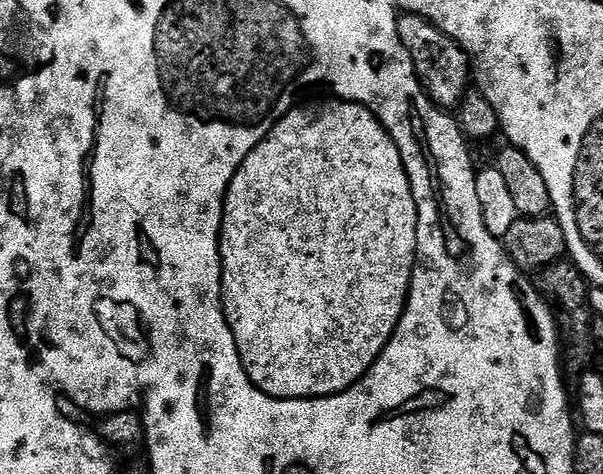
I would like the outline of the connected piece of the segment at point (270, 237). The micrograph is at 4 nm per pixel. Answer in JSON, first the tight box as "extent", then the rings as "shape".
{"extent":[215,97,419,403],"shape":[[[334,97],[324,100],[324,103],[304,102],[281,117],[261,145],[245,157],[233,181],[223,187],[223,199],[219,199],[219,231],[215,231],[215,255],[219,255],[219,315],[223,315],[223,327],[227,327],[231,343],[235,343],[235,359],[239,359],[243,379],[251,383],[251,391],[259,391],[271,403],[327,403],[327,399],[351,395],[379,367],[379,359],[387,355],[387,347],[395,343],[395,335],[399,335],[399,327],[403,327],[403,319],[411,311],[411,291],[415,291],[415,271],[419,271],[419,195],[415,195],[415,187],[409,181],[393,137],[389,137],[369,108]]]}

